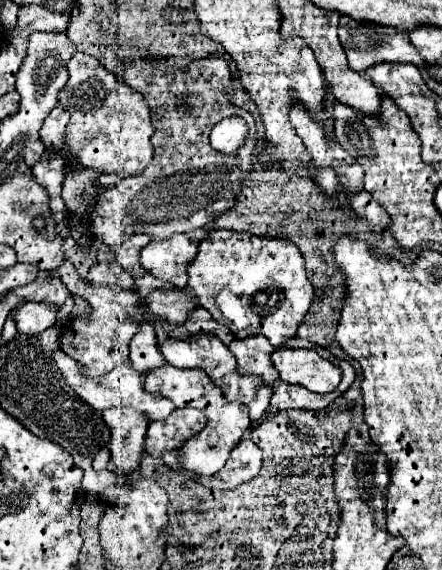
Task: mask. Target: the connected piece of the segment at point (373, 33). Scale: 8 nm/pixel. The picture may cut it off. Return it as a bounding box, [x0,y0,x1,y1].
[339,17,409,73]

